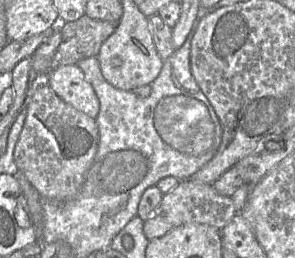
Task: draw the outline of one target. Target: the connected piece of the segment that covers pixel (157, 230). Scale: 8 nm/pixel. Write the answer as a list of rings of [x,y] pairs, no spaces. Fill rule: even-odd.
[[[191,179],[181,180],[175,188],[163,194],[160,205],[143,222],[143,232],[148,240],[152,240],[186,224],[209,225],[221,230],[236,214],[232,199],[219,194],[211,184],[198,183]]]

